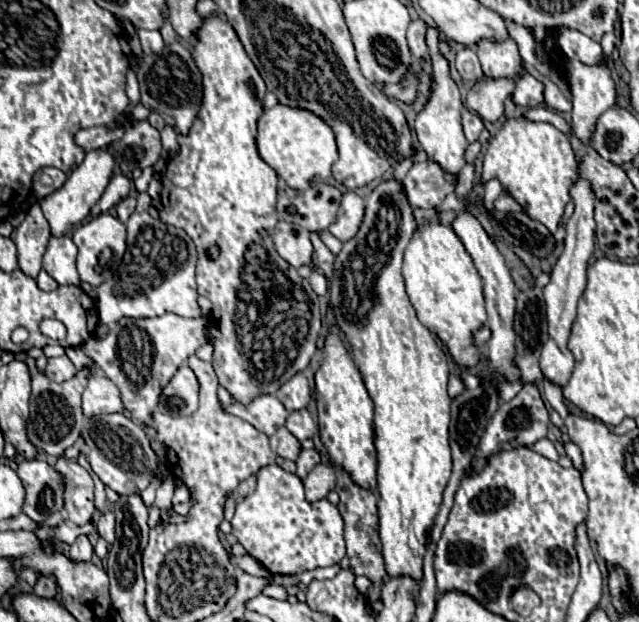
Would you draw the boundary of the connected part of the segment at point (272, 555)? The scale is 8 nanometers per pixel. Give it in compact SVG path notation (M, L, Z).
M268 465L258 471L258 485L252 495L246 495L236 505L236 513L232 517L232 535L244 545L244 549L260 561L270 573L274 575L296 575L316 567L330 567L338 563L346 555L346 545L342 537L342 517L338 507L334 507L328 499L320 501L306 501L304 487L298 475L286 473L278 465Z

